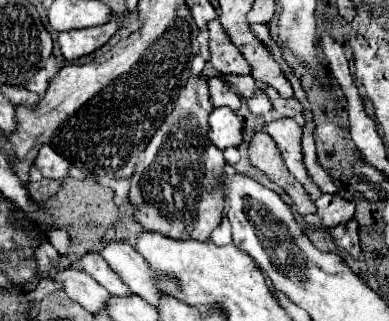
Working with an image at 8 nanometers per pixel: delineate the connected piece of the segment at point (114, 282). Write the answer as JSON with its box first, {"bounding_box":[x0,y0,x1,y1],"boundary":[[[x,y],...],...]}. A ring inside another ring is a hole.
{"bounding_box":[80,252,132,296],"boundary":[[[90,252],[90,254],[82,256],[80,262],[84,264],[84,272],[88,272],[96,282],[100,282],[110,294],[132,296],[132,290],[120,280],[120,276],[108,266],[108,262],[100,254]]]}

